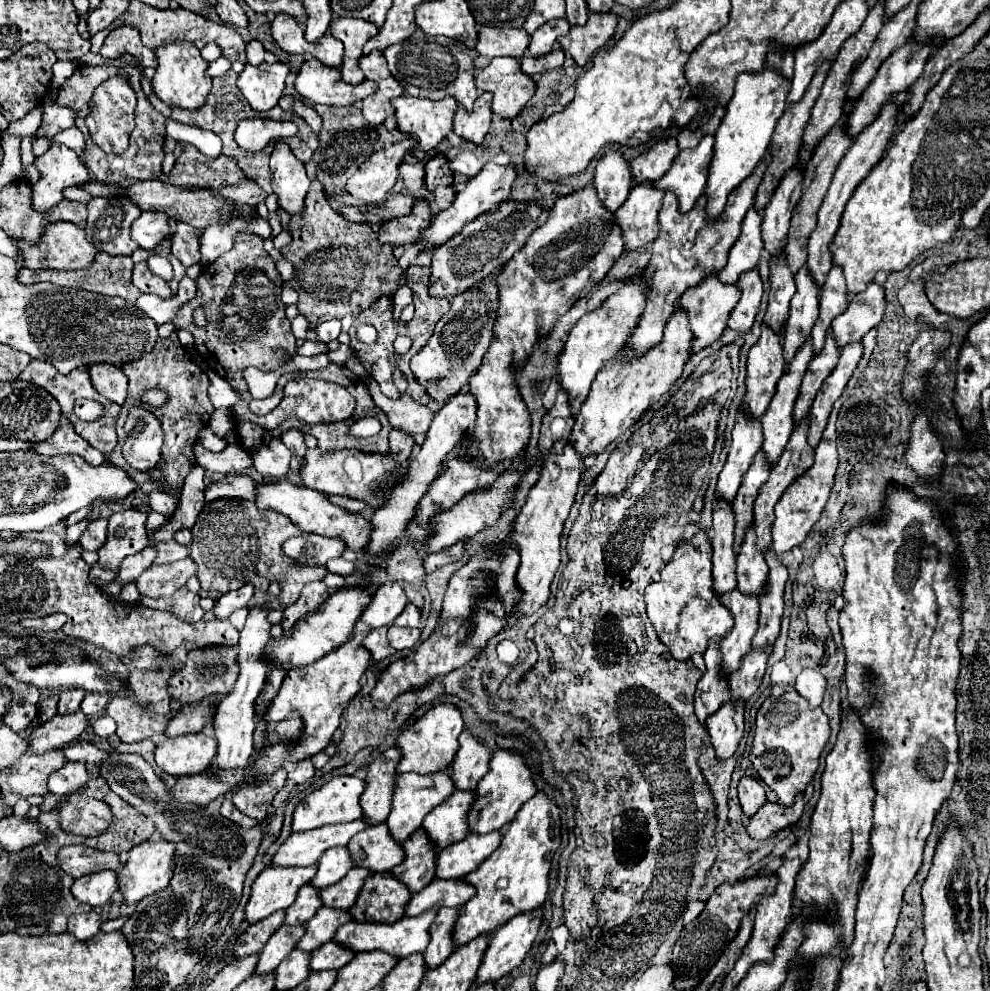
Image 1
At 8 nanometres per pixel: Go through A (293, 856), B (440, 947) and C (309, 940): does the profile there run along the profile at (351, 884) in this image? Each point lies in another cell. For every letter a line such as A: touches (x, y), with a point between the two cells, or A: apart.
A: apart
B: apart
C: touches (335, 908)

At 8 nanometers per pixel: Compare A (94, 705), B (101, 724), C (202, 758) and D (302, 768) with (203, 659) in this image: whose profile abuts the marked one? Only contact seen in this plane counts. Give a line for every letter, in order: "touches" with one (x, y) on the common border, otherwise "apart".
A: apart
B: apart
C: apart
D: apart

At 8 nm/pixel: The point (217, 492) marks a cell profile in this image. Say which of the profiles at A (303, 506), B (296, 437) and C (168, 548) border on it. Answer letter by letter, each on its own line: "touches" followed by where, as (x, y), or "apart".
A: touches (255, 493)
B: apart
C: apart

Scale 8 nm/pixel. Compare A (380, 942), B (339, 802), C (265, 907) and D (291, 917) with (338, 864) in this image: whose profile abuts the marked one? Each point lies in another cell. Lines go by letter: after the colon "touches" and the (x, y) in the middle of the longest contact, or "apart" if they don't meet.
A: apart
B: apart
C: touches (314, 874)
D: touches (313, 886)

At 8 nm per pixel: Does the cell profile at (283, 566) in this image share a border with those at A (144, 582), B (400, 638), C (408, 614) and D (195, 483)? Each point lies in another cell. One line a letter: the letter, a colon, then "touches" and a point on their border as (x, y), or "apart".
A: touches (195, 563)
B: apart
C: apart
D: touches (199, 515)

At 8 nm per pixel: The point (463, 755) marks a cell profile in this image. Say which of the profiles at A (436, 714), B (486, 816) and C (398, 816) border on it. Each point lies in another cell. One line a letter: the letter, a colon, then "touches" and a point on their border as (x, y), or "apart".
A: touches (456, 749)
B: touches (485, 773)
C: touches (449, 779)

